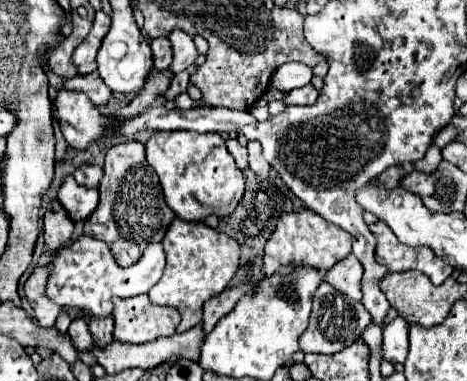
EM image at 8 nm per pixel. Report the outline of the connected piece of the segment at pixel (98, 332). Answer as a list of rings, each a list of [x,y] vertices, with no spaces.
[[[84,311],[84,315],[86,315],[88,327],[90,327],[90,333],[92,333],[94,341],[96,341],[100,347],[104,347],[104,345],[108,345],[108,343],[114,341],[114,337],[112,337],[112,329],[114,329],[114,319],[112,319],[112,315],[108,315],[106,319],[94,319],[96,315],[88,315],[88,311]]]

